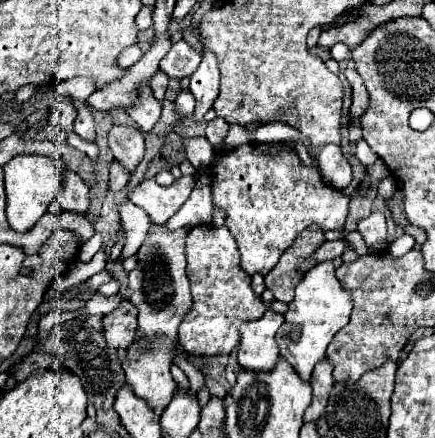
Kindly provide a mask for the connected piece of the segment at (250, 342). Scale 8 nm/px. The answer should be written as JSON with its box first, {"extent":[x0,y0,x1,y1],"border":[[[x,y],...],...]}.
{"extent":[238,310,284,372],"border":[[[266,310],[266,314],[260,320],[242,326],[238,360],[244,370],[252,370],[252,372],[274,370],[280,358],[274,336],[282,326],[282,322],[284,322],[282,314]]]}

